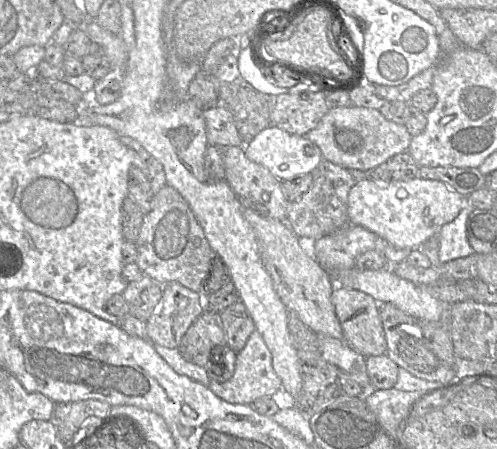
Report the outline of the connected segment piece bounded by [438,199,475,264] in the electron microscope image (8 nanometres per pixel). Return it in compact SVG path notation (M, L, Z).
M466 199L458 216L453 221L444 224L438 231L440 264L475 253L468 242L466 229L468 216L473 210L474 207Z

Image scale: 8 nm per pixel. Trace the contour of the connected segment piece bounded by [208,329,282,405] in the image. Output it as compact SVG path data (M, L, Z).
M255 329L244 348L237 353L233 376L226 382L210 381L210 390L220 399L231 404L252 405L264 397L278 397L282 394L282 383L272 366L272 355L261 334Z

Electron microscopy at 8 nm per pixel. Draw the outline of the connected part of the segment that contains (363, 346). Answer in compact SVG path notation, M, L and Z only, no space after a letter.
M336 286L331 301L342 327L343 340L349 346L365 357L387 353L387 340L380 319L379 303L372 296L359 290Z

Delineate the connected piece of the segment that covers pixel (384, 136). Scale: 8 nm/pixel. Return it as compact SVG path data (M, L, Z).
M355 105L330 108L305 137L320 148L323 160L361 171L369 171L392 156L408 151L412 138L404 125L387 120L378 109Z

